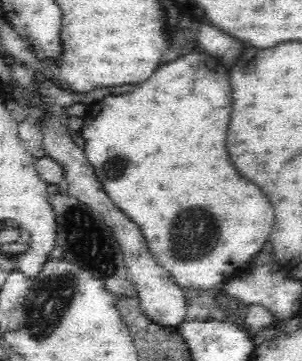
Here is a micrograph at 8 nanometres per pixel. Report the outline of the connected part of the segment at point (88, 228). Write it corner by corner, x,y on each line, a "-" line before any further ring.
68,194
51,195
48,201
56,215
56,244
63,248
63,258
89,271
95,279
101,280
111,295
117,298
138,298
138,289
130,280
121,245
104,223
104,215

